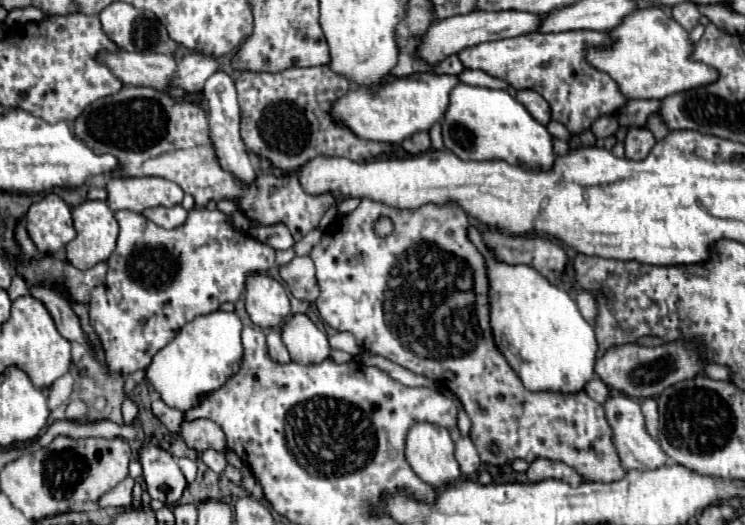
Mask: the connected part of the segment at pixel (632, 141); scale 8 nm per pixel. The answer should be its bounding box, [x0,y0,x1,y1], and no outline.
[626,128,656,160]

